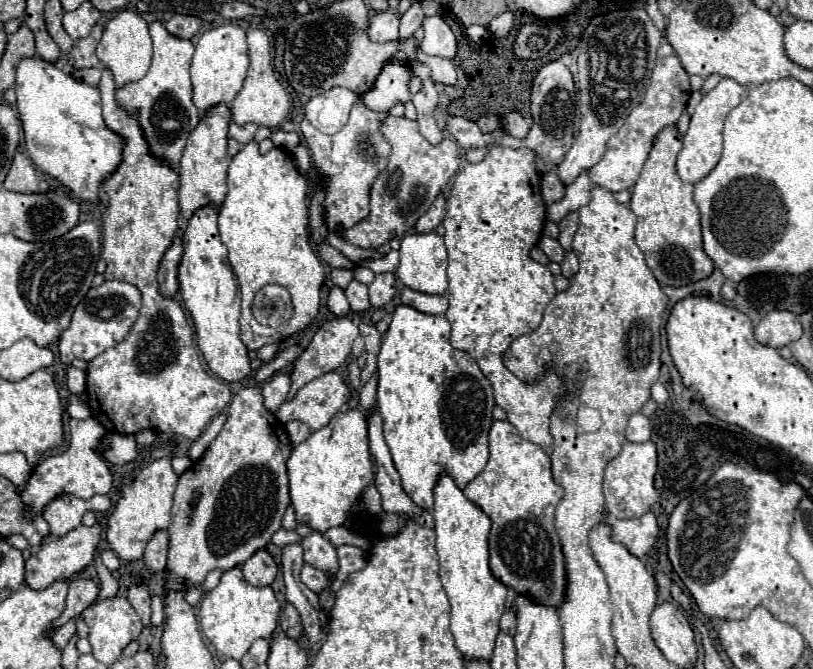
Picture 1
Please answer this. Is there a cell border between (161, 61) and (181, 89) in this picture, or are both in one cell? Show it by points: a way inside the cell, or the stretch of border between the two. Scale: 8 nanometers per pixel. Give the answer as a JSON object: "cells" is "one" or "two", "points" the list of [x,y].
{"cells":"one","points":[[173,75],[175,84]]}

